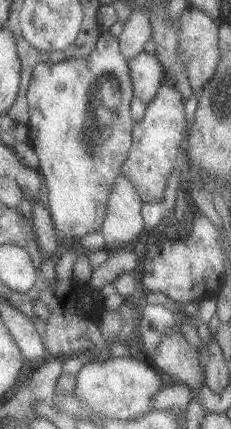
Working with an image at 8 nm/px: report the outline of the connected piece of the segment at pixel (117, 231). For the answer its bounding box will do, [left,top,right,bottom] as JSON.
[98,176,142,248]

